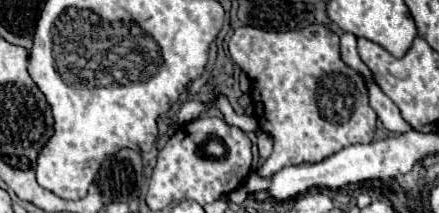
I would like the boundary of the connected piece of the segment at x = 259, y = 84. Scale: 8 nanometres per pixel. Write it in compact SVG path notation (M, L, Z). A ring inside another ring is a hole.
M311 24L302 30L287 32L265 32L259 28L243 26L237 28L229 42L229 54L233 62L251 78L253 90L253 116L257 118L263 132L273 138L273 152L257 170L259 176L271 178L275 172L295 164L315 164L333 156L335 152L353 146L369 144L375 136L375 110L369 106L367 82L349 64L343 64L339 50L339 36L323 24Z

